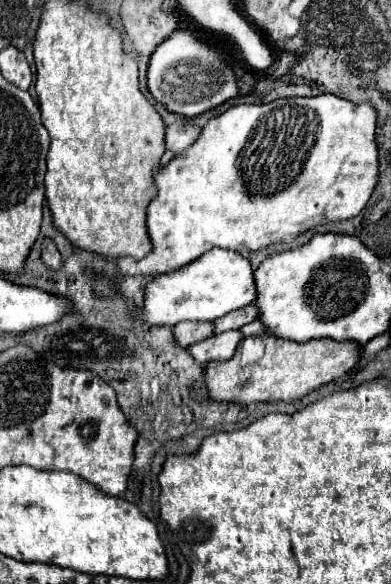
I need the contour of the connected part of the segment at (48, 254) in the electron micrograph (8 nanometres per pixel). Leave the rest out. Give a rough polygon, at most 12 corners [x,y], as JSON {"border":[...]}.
{"border":[[52,239],[42,241],[42,261],[52,271],[62,257]]}

